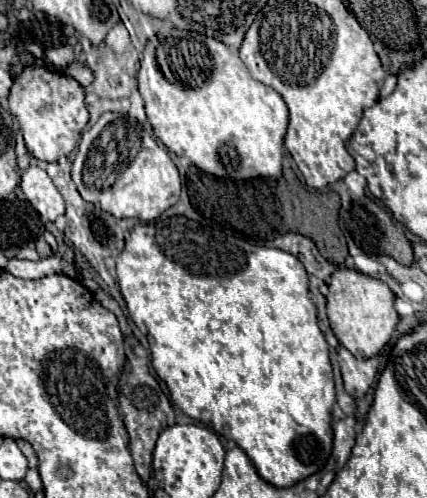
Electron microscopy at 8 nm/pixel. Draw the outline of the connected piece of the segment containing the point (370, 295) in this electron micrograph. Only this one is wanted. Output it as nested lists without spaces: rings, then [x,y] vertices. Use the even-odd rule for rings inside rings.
[[[340,267],[330,277],[328,285],[328,319],[338,341],[358,359],[378,355],[390,341],[398,325],[398,313],[394,307],[394,293],[388,283],[364,275],[354,269]]]

